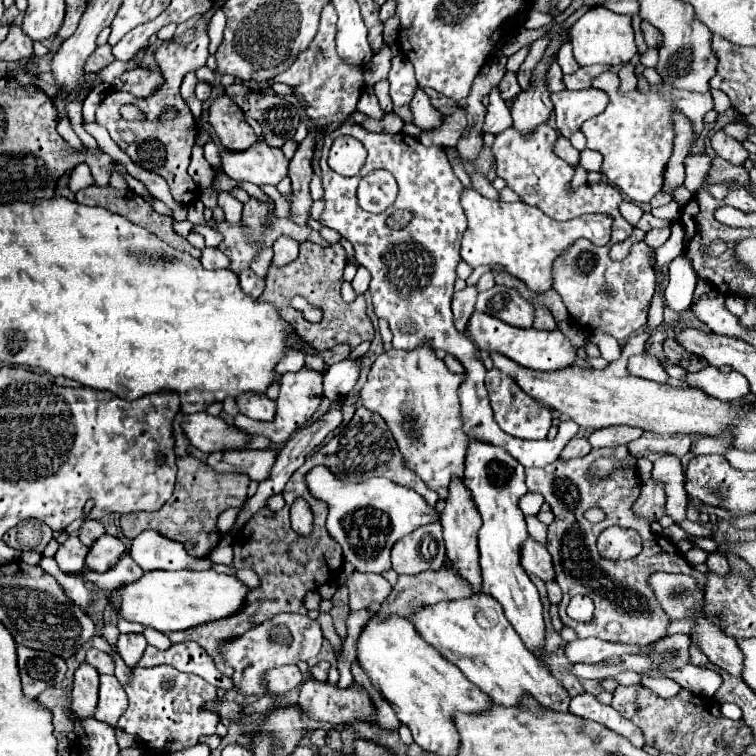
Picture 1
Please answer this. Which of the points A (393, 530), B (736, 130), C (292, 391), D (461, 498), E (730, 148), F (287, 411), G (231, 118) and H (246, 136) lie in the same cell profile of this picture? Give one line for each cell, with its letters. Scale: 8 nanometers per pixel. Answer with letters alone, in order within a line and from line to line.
A
B
C F
D
E
G H

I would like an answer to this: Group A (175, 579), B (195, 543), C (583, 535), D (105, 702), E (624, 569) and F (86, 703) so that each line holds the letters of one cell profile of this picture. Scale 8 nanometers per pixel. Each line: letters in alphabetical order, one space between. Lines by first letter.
A
B
C E
D
F

